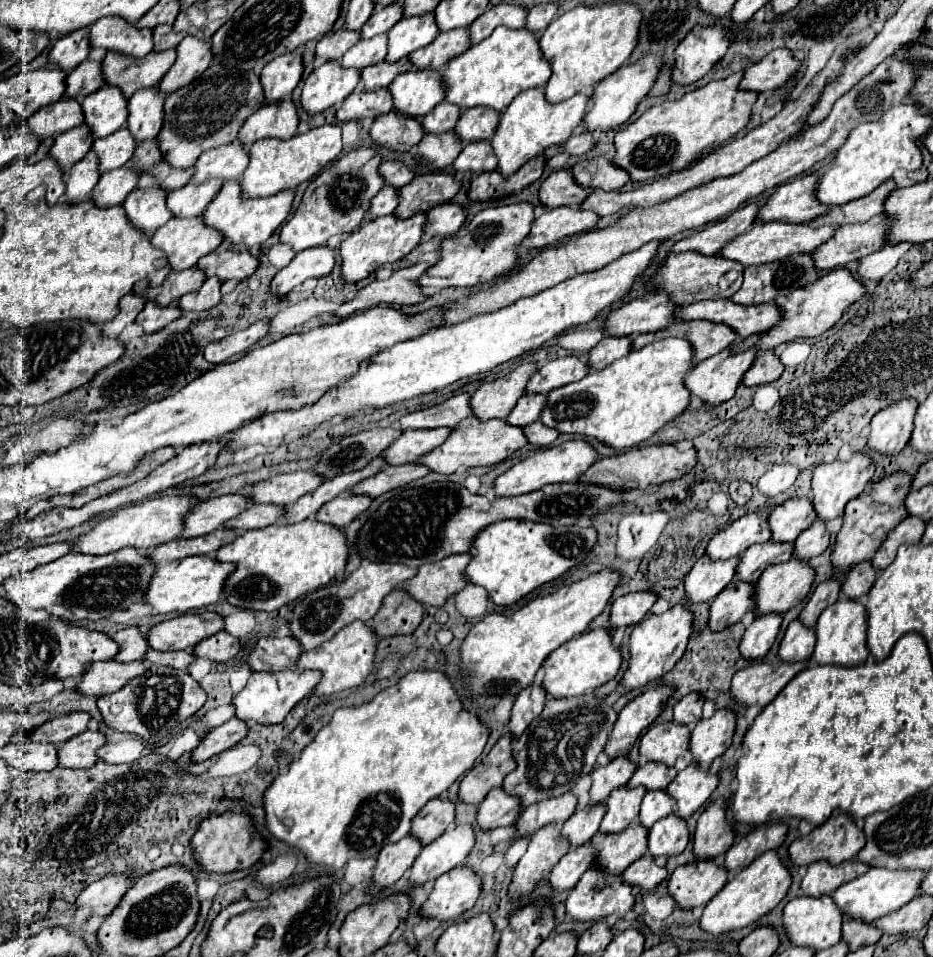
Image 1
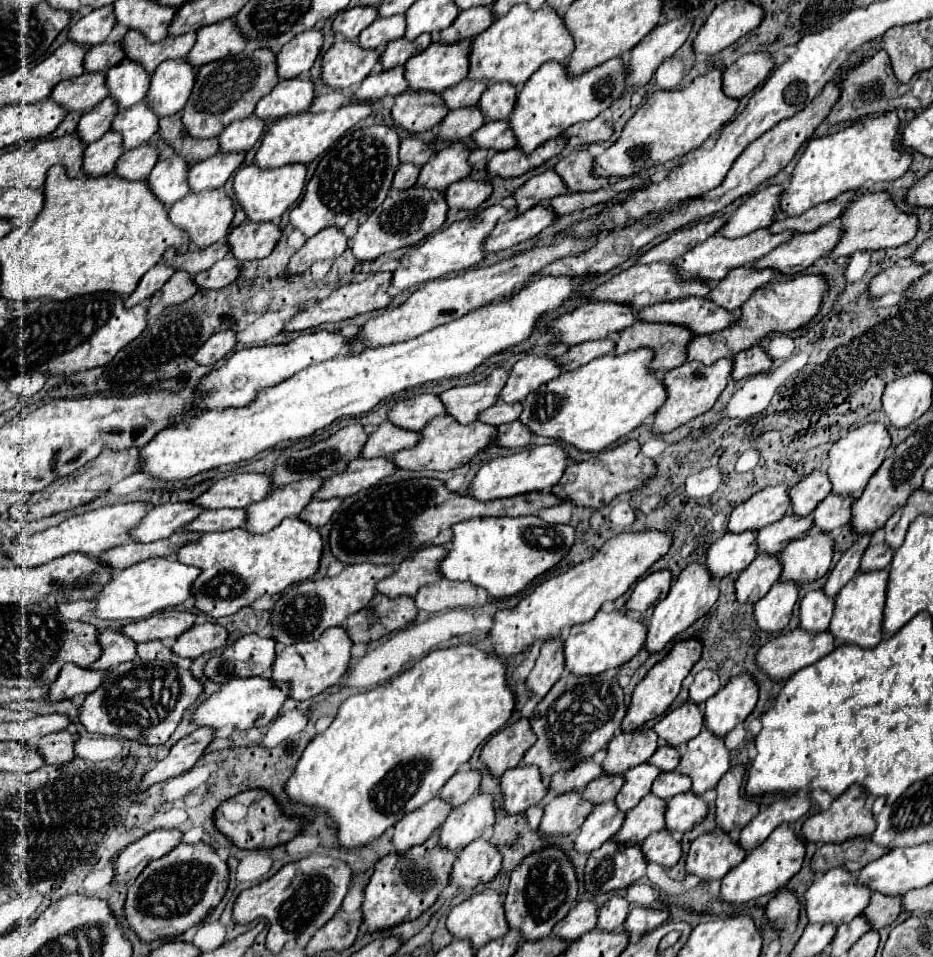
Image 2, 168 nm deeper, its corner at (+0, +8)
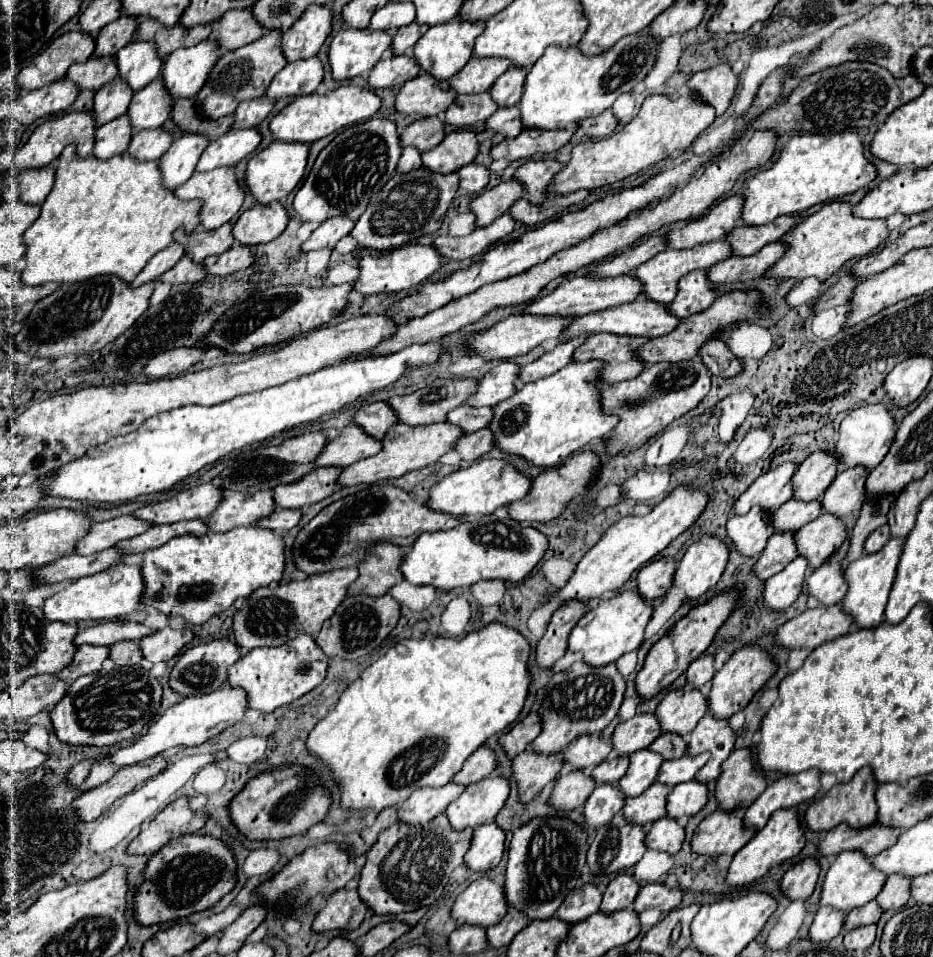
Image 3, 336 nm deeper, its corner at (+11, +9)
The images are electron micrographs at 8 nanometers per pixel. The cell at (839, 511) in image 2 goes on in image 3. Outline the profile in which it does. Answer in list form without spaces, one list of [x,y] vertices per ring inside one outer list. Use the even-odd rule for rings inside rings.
[[[845,469],[841,471],[829,489],[825,491],[821,505],[823,511],[829,515],[837,515],[839,519],[851,515],[855,509],[861,509],[863,497],[865,497],[865,469]]]

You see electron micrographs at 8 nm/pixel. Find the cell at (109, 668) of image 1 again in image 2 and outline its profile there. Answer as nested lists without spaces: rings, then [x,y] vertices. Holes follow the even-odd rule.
[[[68,664],[60,670],[58,678],[50,684],[48,702],[60,702],[60,700],[70,700],[78,694],[90,694],[92,690],[96,690],[96,686],[100,686],[100,678],[104,674],[106,672]]]

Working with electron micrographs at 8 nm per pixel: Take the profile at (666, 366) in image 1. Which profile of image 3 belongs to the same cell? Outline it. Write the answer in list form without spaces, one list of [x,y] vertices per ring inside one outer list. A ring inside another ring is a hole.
[[[591,359],[585,363],[573,361],[573,363],[565,365],[563,369],[559,369],[551,377],[537,379],[533,383],[525,383],[523,387],[519,387],[513,397],[501,401],[493,409],[495,415],[493,415],[489,429],[495,435],[495,445],[507,453],[523,455],[525,459],[529,459],[535,465],[553,467],[553,465],[563,463],[571,453],[583,449],[589,441],[609,435],[615,429],[615,425],[619,423],[619,417],[617,415],[605,415],[601,409],[601,387],[599,387],[599,383],[601,383],[603,369],[605,369],[605,361],[601,361],[601,359]]]

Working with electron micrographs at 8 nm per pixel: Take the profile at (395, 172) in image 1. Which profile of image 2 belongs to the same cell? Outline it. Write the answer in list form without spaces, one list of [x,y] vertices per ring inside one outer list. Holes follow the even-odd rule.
[[[406,138],[400,144],[400,162],[416,162],[416,166],[422,166],[432,154],[434,146],[420,138]]]

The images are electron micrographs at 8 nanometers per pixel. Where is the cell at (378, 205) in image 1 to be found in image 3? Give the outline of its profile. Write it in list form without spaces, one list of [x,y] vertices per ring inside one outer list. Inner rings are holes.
[[[413,147],[403,149],[401,159],[397,163],[397,173],[409,173],[409,171],[413,171],[417,167],[421,167],[421,153],[417,149],[413,149]]]

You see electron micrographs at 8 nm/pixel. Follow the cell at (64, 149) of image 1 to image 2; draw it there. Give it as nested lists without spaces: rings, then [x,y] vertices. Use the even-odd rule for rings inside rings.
[[[106,98],[104,102],[96,104],[90,112],[86,112],[82,116],[80,126],[78,126],[78,136],[86,144],[96,142],[112,128],[112,122],[116,116],[118,116],[118,106],[116,106],[114,98]]]

